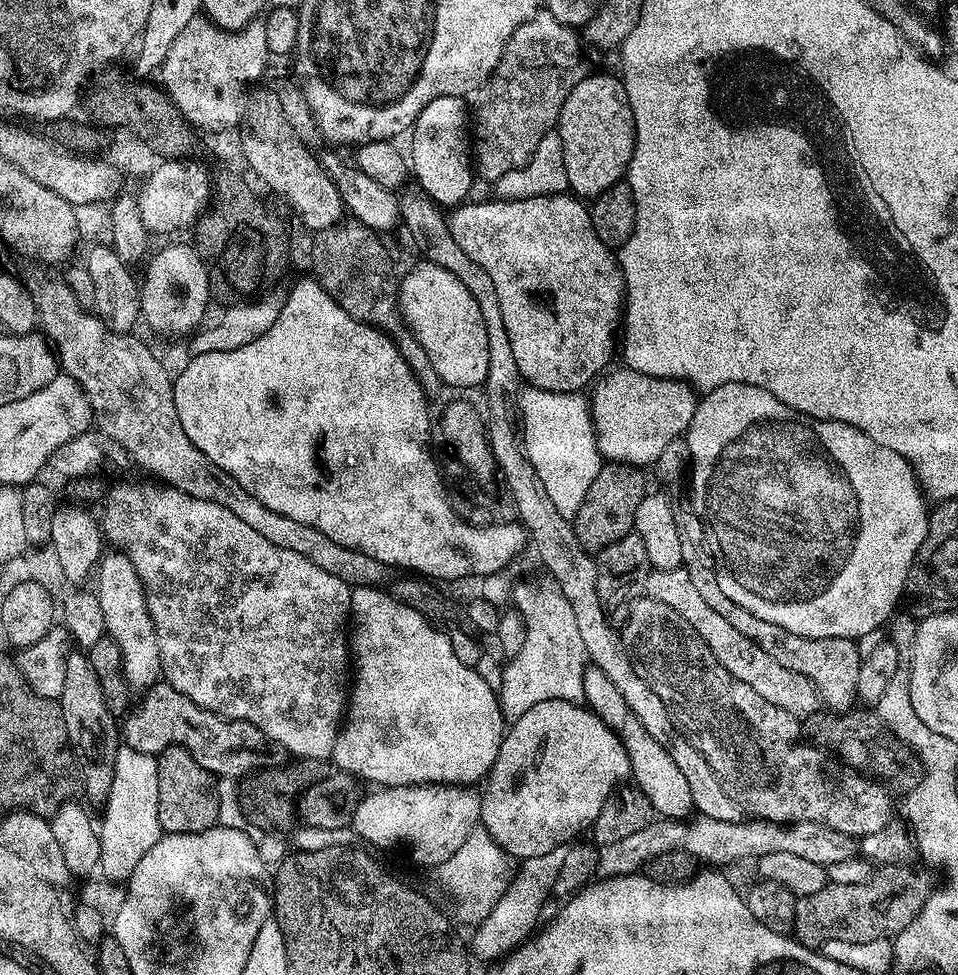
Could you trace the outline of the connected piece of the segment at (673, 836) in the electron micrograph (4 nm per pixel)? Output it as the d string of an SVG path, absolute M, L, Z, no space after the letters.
M701 815L687 822L663 818L657 819L656 822L648 823L642 830L621 838L619 842L603 845L598 852L595 875L600 878L630 876L639 873L658 853L670 850L689 852L697 861L709 860L712 863L709 865L712 866L724 866L720 864L728 864L731 860L744 860L747 856L759 858L775 852L798 854L798 858L807 858L809 862L818 862L825 866L855 860L858 856L857 837L842 834L838 830L828 828L825 824L809 822L785 826L759 818L744 818L737 822L715 820Z

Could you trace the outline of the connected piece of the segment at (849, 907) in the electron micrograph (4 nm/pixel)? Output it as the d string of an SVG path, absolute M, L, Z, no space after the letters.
M901 862L885 863L883 866L877 867L875 871L873 871L872 877L868 881L862 882L861 885L838 885L829 883L828 887L818 890L818 894L799 897L796 901L796 919L794 921L794 929L796 928L795 939L799 941L799 943L809 946L820 946L828 939L841 939L842 942L866 943L867 940L872 940L876 937L895 937L896 933L901 932L906 926L910 926L910 922L922 910L926 898L934 891L934 884L932 884L931 878L928 877L926 873L915 872L914 869L907 868L906 865L900 863Z

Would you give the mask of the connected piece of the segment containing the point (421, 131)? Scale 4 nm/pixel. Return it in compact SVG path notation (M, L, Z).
M439 96L431 100L418 113L410 125L412 145L408 156L412 159L412 172L427 199L437 205L459 205L469 199L468 191L474 181L474 160L470 155L470 112L464 109L462 96Z

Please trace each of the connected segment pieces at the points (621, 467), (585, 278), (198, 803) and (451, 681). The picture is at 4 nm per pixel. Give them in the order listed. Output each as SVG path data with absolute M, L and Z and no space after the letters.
M601 463L598 478L590 482L590 490L586 490L586 498L574 521L576 537L584 548L599 550L633 531L638 502L642 502L646 494L644 476L640 472L643 471L634 464Z
M557 194L525 200L491 199L485 204L461 203L453 211L457 212L450 216L448 228L454 234L454 242L458 242L458 246L462 246L462 250L466 250L466 254L470 254L470 258L474 258L474 262L478 262L478 266L482 266L482 270L490 274L490 282L494 282L494 292L498 294L498 306L502 310L502 324L506 326L506 334L510 338L514 362L520 371L520 380L524 382L529 380L527 383L533 388L555 392L580 392L584 390L584 387L587 389L593 383L597 373L601 371L599 368L603 366L604 359L607 358L608 351L612 348L612 323L615 320L617 323L622 306L622 281L618 271L618 260L613 249L603 244L592 232L588 208L580 205L583 203L575 195Z
M170 746L162 750L154 760L154 820L160 823L160 832L167 834L194 834L207 828L217 827L219 818L219 795L216 793L217 777L207 772L198 762L194 762L194 754L182 746Z
M369 586L366 588L352 588L352 611L350 613L350 656L353 661L368 662L368 670L355 671L354 679L350 684L350 695L346 705L346 719L343 721L341 732L336 735L331 762L341 772L348 773L353 778L361 781L369 780L372 786L385 788L407 788L410 784L447 784L449 786L468 786L471 780L483 781L492 771L494 758L498 756L500 744L504 740L506 721L500 713L498 692L493 685L476 673L475 668L465 668L454 654L454 646L450 646L447 635L439 632L433 621L426 619L418 610L401 604L383 587Z

